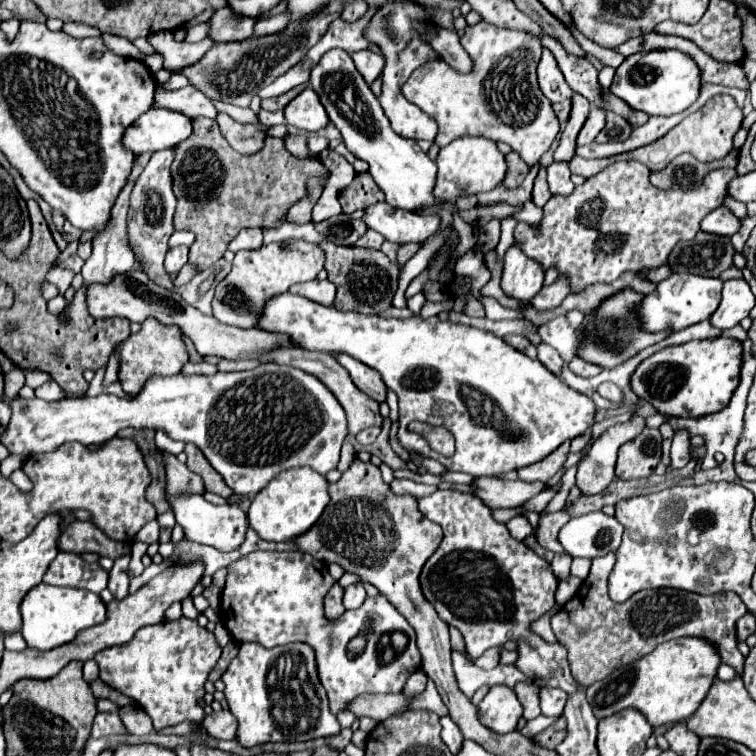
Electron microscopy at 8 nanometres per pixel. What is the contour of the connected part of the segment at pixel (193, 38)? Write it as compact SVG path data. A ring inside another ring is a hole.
M199 24L199 26L193 26L193 28L189 28L187 30L187 42L199 42L199 40L203 40L205 36L209 34L209 26L207 24Z

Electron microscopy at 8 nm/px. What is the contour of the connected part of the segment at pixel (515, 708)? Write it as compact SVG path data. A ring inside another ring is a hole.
M505 684L491 686L477 708L481 724L497 734L513 732L517 728L517 720L523 714L521 702L517 700L515 692Z

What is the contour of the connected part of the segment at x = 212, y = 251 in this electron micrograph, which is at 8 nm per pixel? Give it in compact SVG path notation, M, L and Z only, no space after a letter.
M193 118L193 134L175 148L171 174L173 174L173 192L177 198L175 228L189 230L195 234L195 242L189 250L189 262L195 264L199 270L205 270L223 258L229 242L239 234L239 230L279 228L287 210L305 196L305 180L309 176L327 178L329 170L317 160L299 160L291 156L283 144L283 138L273 136L267 138L267 144L263 146L263 150L259 150L259 154L243 156L227 144L215 120Z

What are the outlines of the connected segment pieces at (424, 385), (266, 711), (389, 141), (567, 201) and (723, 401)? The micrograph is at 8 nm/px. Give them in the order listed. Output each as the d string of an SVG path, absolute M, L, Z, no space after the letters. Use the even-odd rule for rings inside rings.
M279 294L265 302L259 316L257 328L287 334L291 346L303 350L317 350L327 354L349 354L351 358L363 362L365 366L377 370L387 388L391 388L399 398L399 430L397 440L409 452L421 458L433 458L441 462L451 472L467 472L471 476L501 476L511 470L535 464L549 456L563 442L577 438L589 430L595 422L595 404L587 396L567 388L561 378L551 374L539 360L527 358L513 346L503 342L499 336L453 324L449 320L433 318L383 318L365 316L359 312L343 312L333 306L323 306L311 302L299 294ZM411 420L427 422L429 426L443 426L455 438L455 454L451 458L437 454L421 434L407 430Z
M295 642L279 648L259 648L259 644L241 644L239 654L231 660L221 680L225 682L225 698L229 710L237 720L235 740L243 748L253 748L267 742L305 742L305 740L335 736L341 732L337 718L333 718L329 712L327 694L317 678L315 654L307 644Z
M345 50L327 52L327 56L323 56L323 60L311 70L309 84L319 94L329 120L339 128L349 152L369 164L369 174L385 192L387 204L409 212L443 204L441 198L433 196L437 178L435 162L417 146L417 142L405 140L393 132L379 100L357 72L351 56Z
M635 160L615 162L597 176L585 180L583 186L577 186L573 194L551 196L549 202L543 206L545 214L541 220L541 228L533 230L529 224L519 222L515 228L515 240L521 244L527 256L543 266L543 270L557 266L559 274L569 276L571 292L581 292L595 282L613 282L627 270L633 270L645 278L643 268L667 264L667 256L679 240L695 238L695 234L699 232L699 220L707 216L707 212L723 204L723 198L727 196L727 186L735 176L735 168L721 168L707 174L705 184L701 184L697 190L659 190L649 182L649 168L645 164Z
M733 338L693 340L681 346L669 346L643 360L631 378L631 386L641 400L647 400L657 412L675 418L695 418L723 410L741 378L743 346Z

